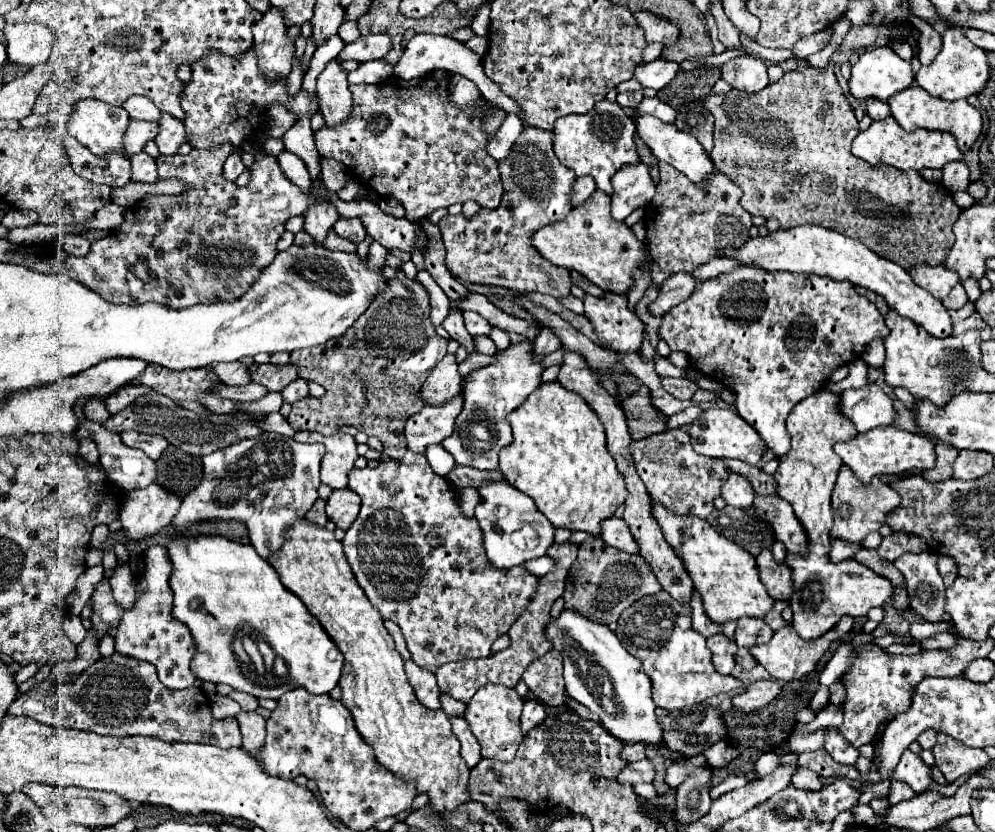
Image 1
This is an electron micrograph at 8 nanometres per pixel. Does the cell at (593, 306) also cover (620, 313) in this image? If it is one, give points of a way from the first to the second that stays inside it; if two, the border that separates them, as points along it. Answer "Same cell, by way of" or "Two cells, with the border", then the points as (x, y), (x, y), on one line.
Same cell, by way of (606, 311)

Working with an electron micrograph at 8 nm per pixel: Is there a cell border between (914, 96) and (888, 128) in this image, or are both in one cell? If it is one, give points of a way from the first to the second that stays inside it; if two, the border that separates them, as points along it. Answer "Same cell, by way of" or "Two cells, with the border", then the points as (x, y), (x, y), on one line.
Two cells, with the border (891, 115), (905, 131), (921, 128), (931, 131), (949, 132), (956, 139), (958, 148), (964, 153)

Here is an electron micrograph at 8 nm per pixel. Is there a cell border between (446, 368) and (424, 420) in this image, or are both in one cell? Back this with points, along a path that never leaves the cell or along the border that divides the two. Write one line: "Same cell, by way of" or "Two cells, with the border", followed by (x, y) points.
Two cells, with the border (427, 405), (441, 406), (441, 403), (447, 402), (450, 398), (453, 398), (453, 395), (457, 394), (457, 391), (460, 391), (462, 389)

